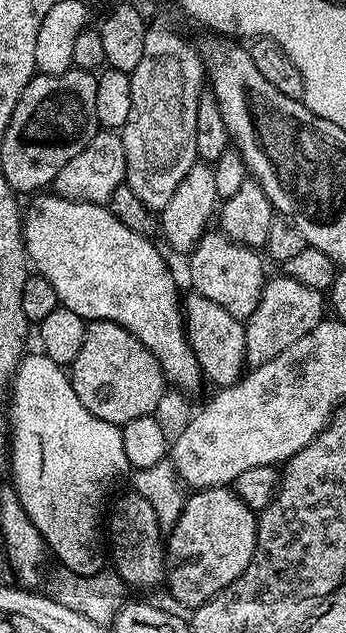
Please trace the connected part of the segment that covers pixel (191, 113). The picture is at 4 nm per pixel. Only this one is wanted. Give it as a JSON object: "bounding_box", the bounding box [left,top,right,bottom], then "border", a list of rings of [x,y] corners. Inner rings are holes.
{"bounding_box":[119,26,203,213],"border":[[[150,26],[145,33],[143,57],[130,74],[131,113],[119,134],[125,154],[125,183],[131,193],[153,213],[160,213],[171,201],[171,193],[179,186],[179,181],[187,177],[187,169],[198,162],[195,149],[195,117],[199,109],[199,97],[203,94],[203,64],[198,48],[193,47],[177,31],[169,27]]]}

